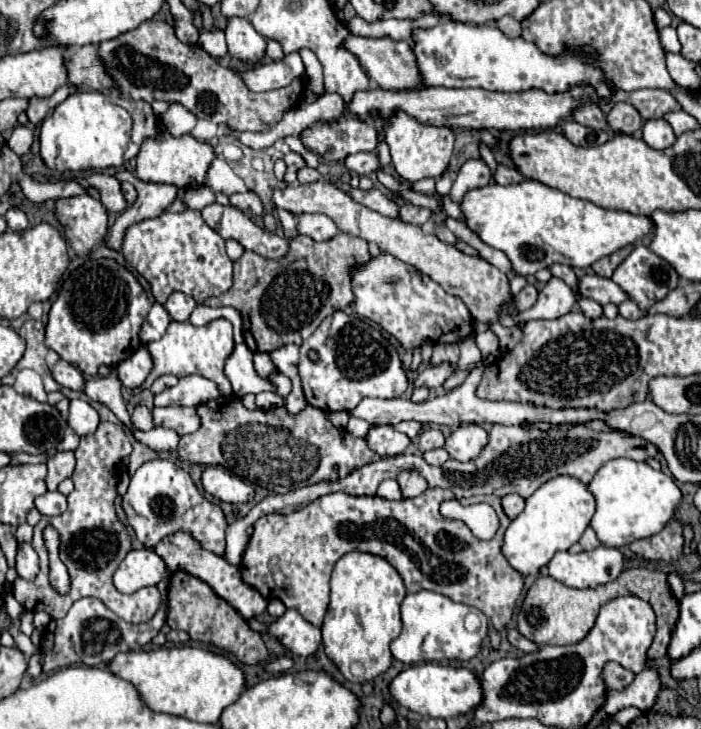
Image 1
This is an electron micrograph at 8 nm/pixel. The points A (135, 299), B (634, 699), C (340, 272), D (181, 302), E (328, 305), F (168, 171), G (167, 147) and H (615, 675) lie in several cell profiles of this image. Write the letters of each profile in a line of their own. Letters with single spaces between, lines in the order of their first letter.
A
B
C E
D
F G
H

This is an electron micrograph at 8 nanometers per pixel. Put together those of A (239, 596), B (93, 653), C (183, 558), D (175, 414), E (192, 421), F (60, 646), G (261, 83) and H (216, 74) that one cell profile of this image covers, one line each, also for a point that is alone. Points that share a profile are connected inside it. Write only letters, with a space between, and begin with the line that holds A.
A C
B F
D E
G
H

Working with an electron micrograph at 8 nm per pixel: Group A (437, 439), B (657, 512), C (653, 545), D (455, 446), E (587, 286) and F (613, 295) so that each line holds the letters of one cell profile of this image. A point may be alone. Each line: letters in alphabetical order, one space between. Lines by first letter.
A
B
C
D
E F

